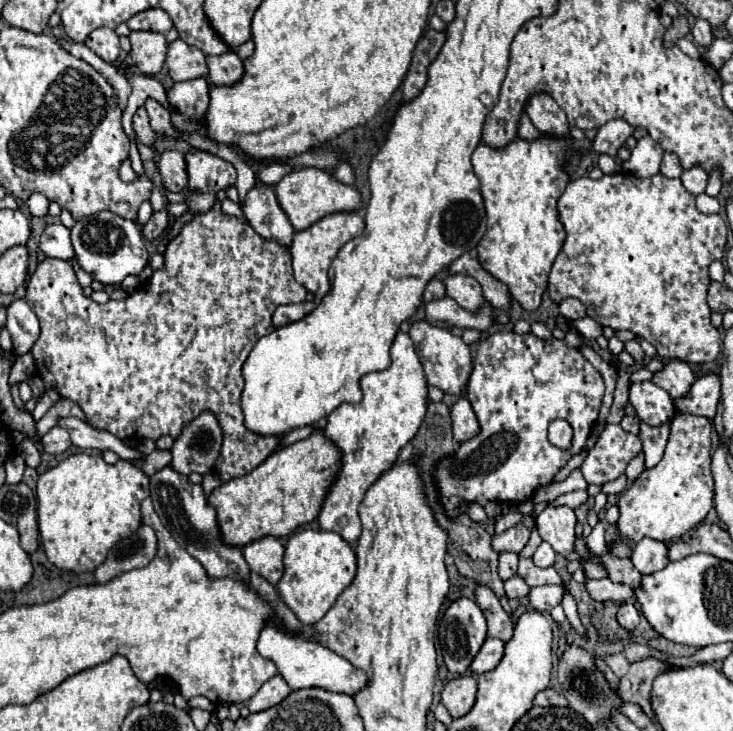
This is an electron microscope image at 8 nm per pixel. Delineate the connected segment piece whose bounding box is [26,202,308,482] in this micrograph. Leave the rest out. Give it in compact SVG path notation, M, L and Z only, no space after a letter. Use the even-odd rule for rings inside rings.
M216 202L210 212L206 214L196 214L192 222L184 224L182 232L168 244L166 252L164 252L164 268L154 270L154 274L140 284L140 288L136 292L132 292L126 300L108 300L106 304L98 304L92 298L86 298L82 292L82 286L76 278L76 272L72 270L72 260L56 260L56 258L44 258L36 272L32 274L28 286L26 286L26 300L30 304L30 308L36 312L38 320L40 320L40 338L38 342L32 346L32 354L36 358L36 372L42 374L44 384L46 386L58 386L60 396L70 398L72 402L76 402L88 422L92 426L96 426L98 430L108 430L110 434L118 436L120 440L138 440L142 438L150 438L150 440L158 440L160 436L172 436L174 440L180 438L182 430L194 420L198 418L198 414L202 412L212 412L222 428L222 450L220 456L214 464L214 474L218 474L218 478L222 482L228 482L232 478L244 476L248 472L252 472L256 466L260 466L272 452L276 452L282 444L282 436L264 436L264 434L256 434L252 430L248 430L244 426L242 420L242 410L240 410L240 396L242 396L242 380L240 380L240 370L242 364L246 362L252 346L256 344L256 338L262 338L264 334L270 334L274 330L272 326L272 314L276 310L276 306L280 304L296 304L296 302L304 302L306 300L306 288L302 284L298 284L292 276L292 264L290 264L290 250L288 246L276 242L276 240L266 240L260 234L256 234L250 224L246 224L244 220L236 218L236 216L228 216L222 212L220 202Z

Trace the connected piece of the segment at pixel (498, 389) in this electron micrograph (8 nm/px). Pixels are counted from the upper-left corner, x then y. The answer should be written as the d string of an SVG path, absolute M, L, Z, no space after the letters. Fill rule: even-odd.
M496 332L480 342L478 354L474 358L474 370L468 380L468 400L474 408L476 418L480 420L480 434L472 440L460 444L458 452L452 456L452 462L446 458L440 460L436 468L436 484L440 488L440 500L448 512L448 516L456 516L462 504L478 502L486 506L486 502L524 502L530 500L532 494L552 482L554 474L566 466L566 462L578 454L598 418L598 410L604 396L604 380L600 372L574 348L568 348L564 340L540 340L532 334L518 336L514 332ZM562 418L574 430L574 440L568 450L556 448L548 442L548 426L552 420Z

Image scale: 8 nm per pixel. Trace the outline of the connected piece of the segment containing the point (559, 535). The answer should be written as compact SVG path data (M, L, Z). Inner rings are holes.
M548 506L536 520L536 528L558 554L568 556L574 550L576 516L568 506Z

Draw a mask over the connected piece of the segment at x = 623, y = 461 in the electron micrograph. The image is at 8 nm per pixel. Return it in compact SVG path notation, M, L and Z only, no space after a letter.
M610 424L584 458L580 470L588 484L602 486L610 480L616 480L640 450L642 442L638 436L626 434L618 424Z

